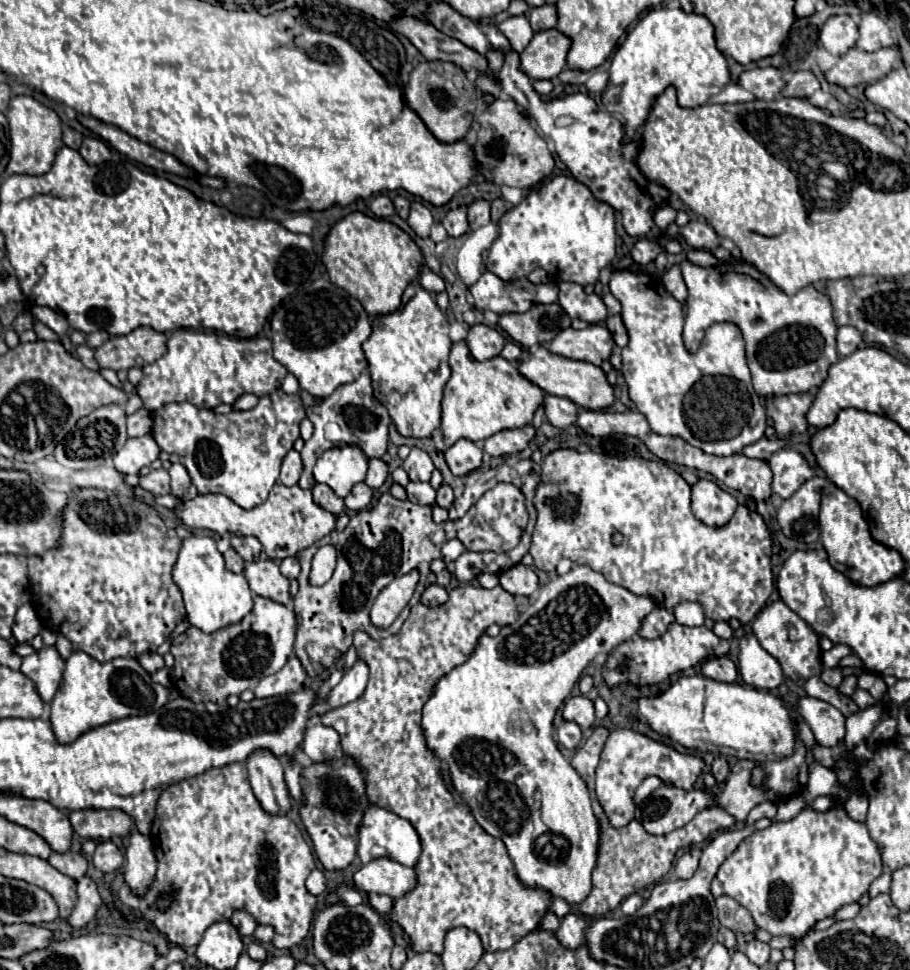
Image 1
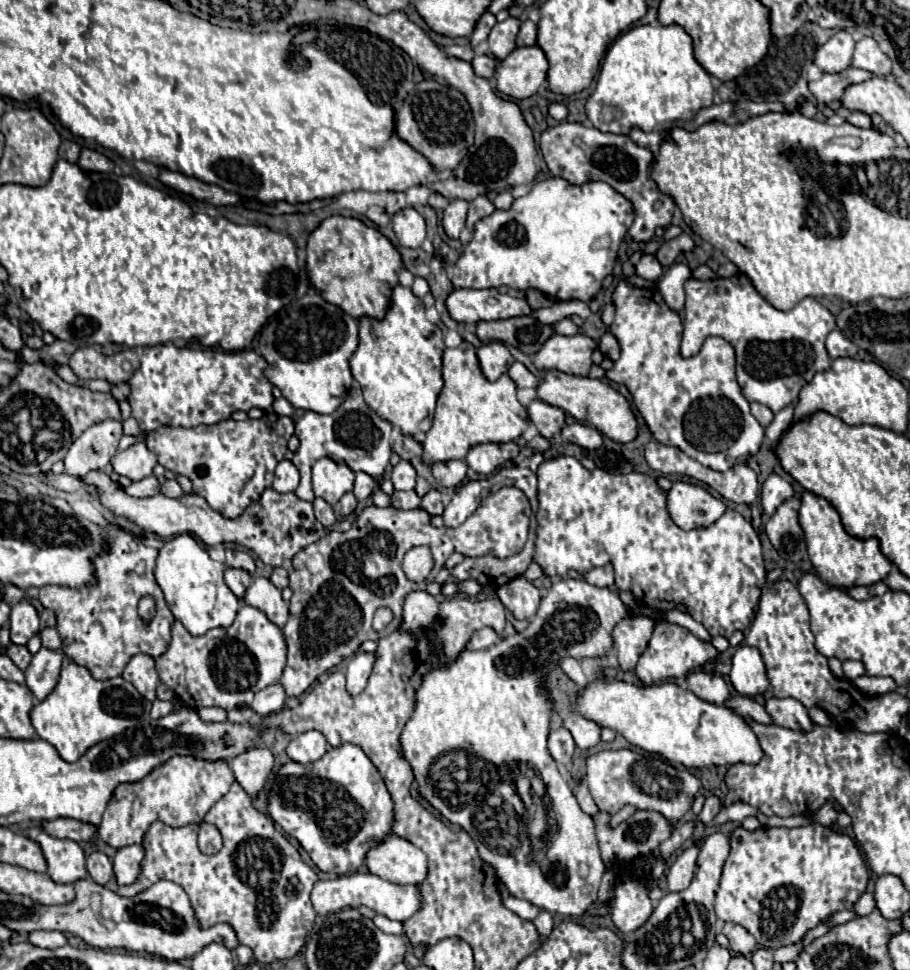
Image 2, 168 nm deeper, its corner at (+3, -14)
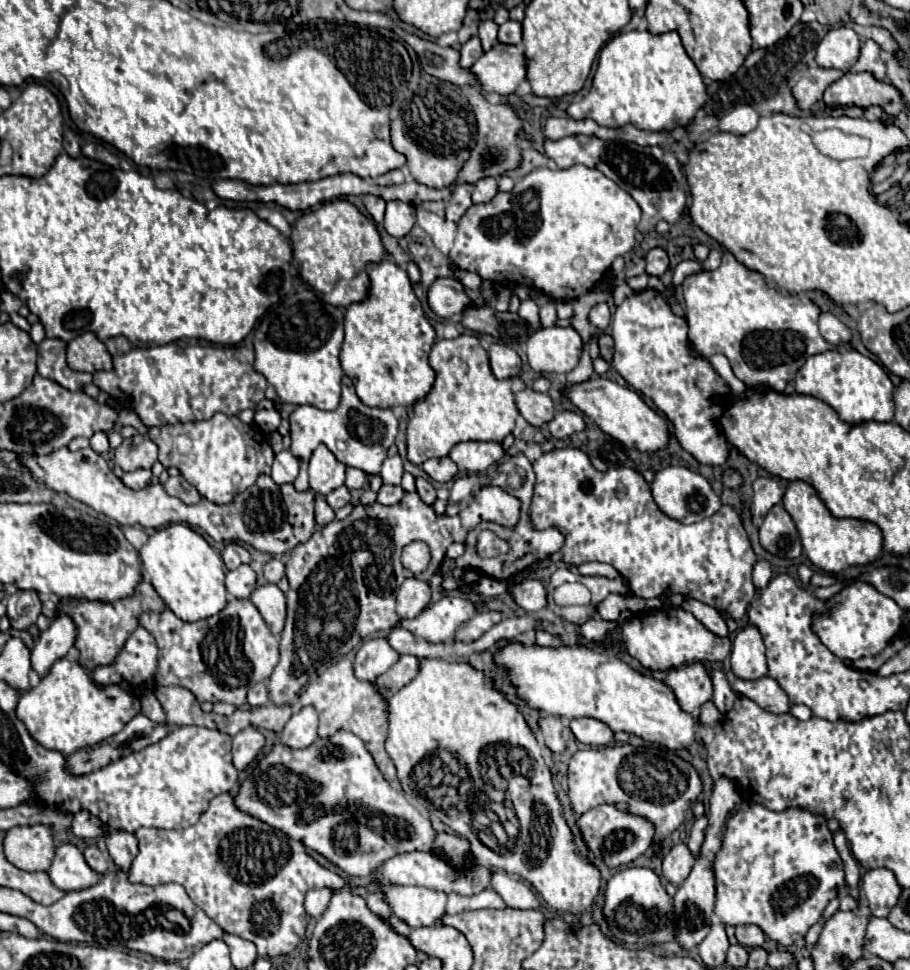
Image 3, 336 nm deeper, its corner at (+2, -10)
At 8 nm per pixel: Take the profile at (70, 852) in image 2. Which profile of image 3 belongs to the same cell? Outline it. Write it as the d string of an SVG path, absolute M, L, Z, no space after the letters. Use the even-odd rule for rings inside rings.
M69 842L57 844L55 858L47 874L51 882L65 892L83 890L99 882L99 874L89 868L89 864L83 858L83 852Z

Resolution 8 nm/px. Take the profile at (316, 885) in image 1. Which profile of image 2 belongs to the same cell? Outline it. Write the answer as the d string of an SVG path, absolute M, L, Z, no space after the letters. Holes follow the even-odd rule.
M356 872L356 874L348 874L348 876L338 876L332 880L318 880L312 888L310 900L312 900L316 914L320 914L320 916L334 914L344 908L358 908L364 904L364 906L376 910L376 914L382 914L390 920L400 920L400 922L412 918L412 914L416 914L416 910L420 908L420 902L422 902L418 886L392 884L370 872L362 872L362 874Z

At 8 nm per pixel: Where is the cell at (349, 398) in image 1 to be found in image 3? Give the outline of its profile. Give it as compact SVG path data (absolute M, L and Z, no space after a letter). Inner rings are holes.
M345 376L343 378L343 394L341 394L341 404L333 412L323 412L317 410L315 406L297 406L295 412L291 414L291 454L299 458L301 470L293 486L299 492L309 490L309 480L307 480L307 466L313 450L319 444L329 446L333 454L347 466L359 468L367 474L379 474L383 460L387 458L387 450L391 442L395 442L397 436L397 418L393 416L391 410L383 408L369 408L365 406L359 396L355 394L353 382ZM361 422L363 422L363 442L361 442Z

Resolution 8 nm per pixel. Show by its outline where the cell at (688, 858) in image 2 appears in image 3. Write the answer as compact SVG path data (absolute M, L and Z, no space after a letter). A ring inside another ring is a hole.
M679 842L663 858L663 876L671 884L679 886L689 876L693 862L695 862L695 856L689 850L689 846L685 842Z

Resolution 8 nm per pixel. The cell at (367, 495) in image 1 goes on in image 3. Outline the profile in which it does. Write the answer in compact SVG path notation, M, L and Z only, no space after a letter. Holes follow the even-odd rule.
M341 486L341 488L333 490L333 492L327 496L327 502L329 502L329 506L331 506L333 510L343 508L349 500L351 500L351 494L349 494L349 490L347 490L345 486Z

